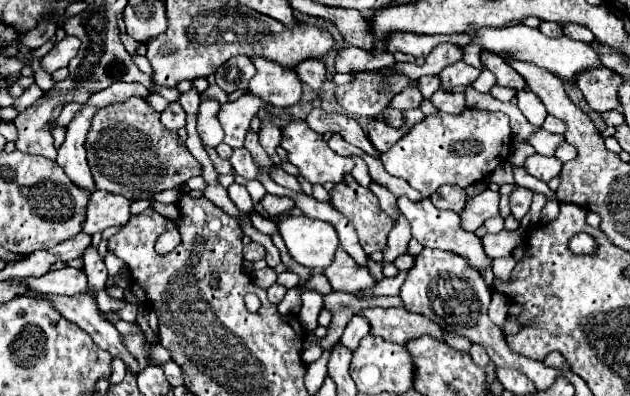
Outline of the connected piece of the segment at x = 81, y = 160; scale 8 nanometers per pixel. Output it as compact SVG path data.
M85 106L81 112L73 116L73 120L67 126L65 142L61 144L55 160L77 186L87 190L95 188L89 164L87 164L87 152L85 152L85 138L91 128L91 120L95 112L97 112L95 106Z

